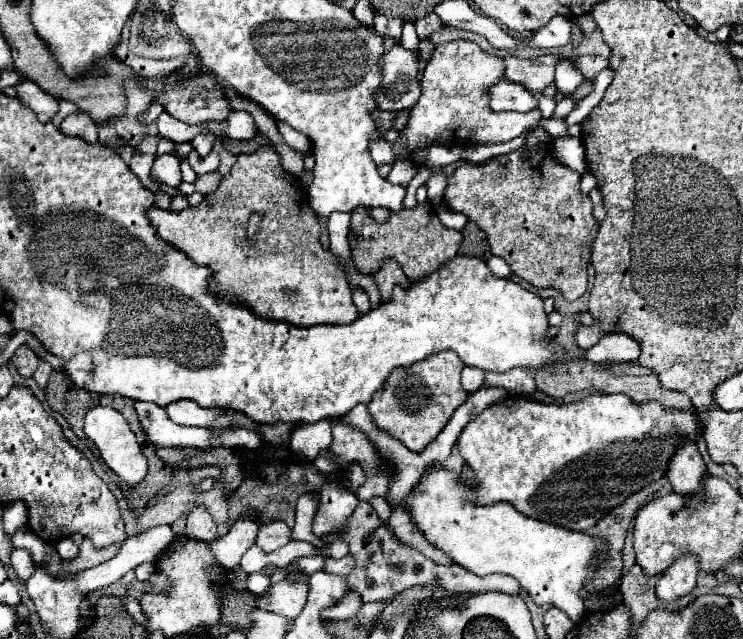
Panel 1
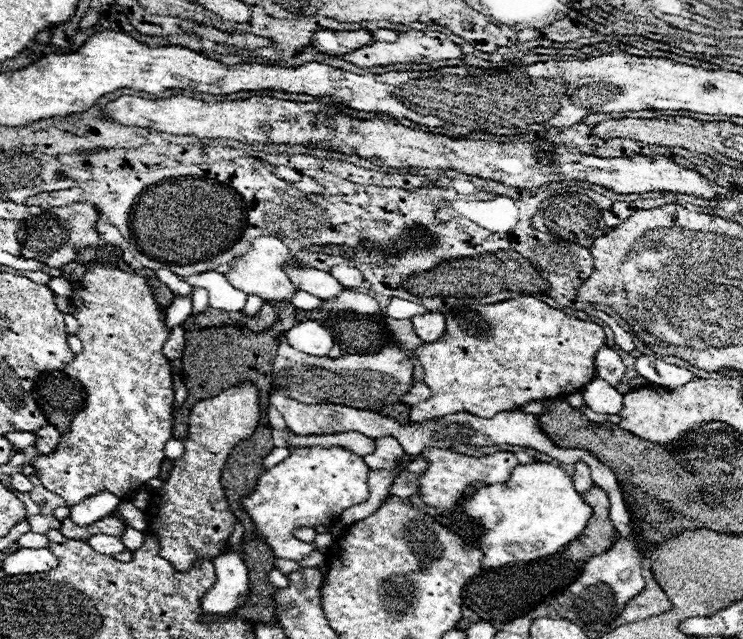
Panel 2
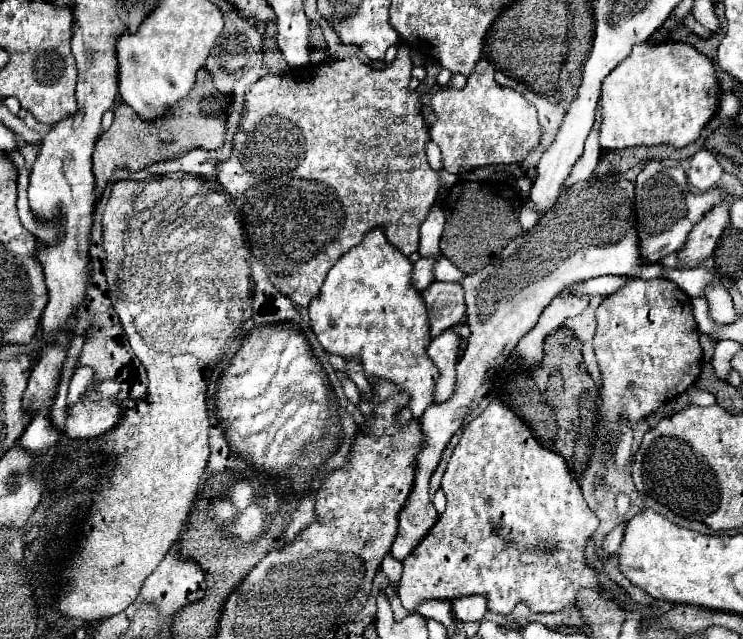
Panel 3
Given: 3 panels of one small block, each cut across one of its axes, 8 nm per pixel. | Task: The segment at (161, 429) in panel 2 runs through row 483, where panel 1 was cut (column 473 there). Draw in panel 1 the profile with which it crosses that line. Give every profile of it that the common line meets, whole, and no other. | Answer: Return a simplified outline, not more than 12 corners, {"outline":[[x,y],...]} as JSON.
{"outline":[[438,44],[404,130],[406,154],[490,146],[542,114],[490,110],[502,58]]}

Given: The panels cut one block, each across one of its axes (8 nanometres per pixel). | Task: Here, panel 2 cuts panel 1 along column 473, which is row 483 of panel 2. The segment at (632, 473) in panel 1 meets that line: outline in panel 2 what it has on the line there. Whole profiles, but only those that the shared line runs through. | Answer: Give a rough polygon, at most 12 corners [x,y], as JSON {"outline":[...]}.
{"outline":[[426,448],[420,496],[444,516],[472,482],[500,484],[528,452],[484,458]]}

